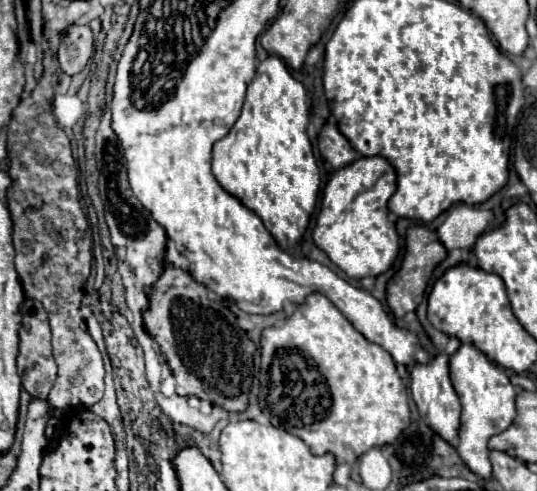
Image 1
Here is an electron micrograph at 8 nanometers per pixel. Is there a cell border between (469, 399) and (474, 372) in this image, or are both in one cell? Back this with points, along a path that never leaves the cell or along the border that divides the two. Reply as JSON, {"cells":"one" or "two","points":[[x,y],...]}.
{"cells":"one","points":[[463,381]]}

